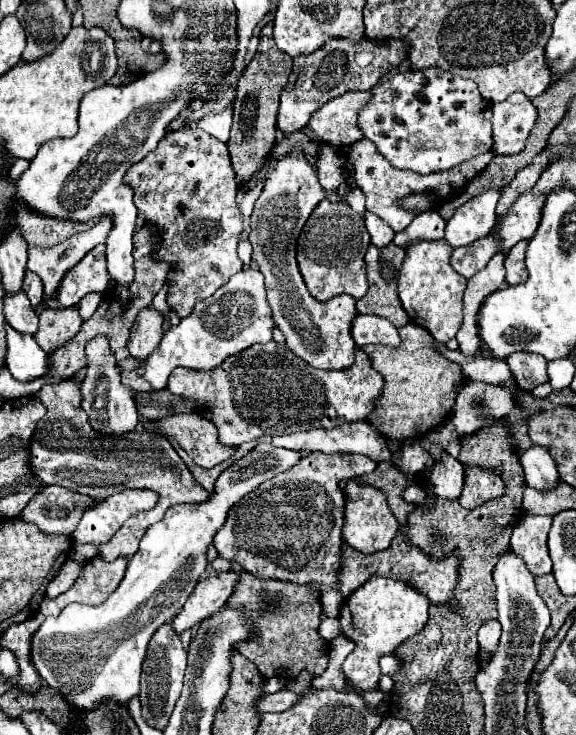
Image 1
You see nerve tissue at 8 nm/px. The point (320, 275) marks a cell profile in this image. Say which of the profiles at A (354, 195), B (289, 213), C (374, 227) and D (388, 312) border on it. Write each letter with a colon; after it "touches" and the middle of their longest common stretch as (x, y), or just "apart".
A: touches (351, 206)
B: touches (299, 268)
C: touches (366, 228)
D: touches (366, 273)

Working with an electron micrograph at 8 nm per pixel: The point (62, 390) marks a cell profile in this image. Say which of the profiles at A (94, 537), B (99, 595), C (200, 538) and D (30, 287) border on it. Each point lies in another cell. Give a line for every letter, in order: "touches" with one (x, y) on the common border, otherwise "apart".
A: touches (134, 515)
B: touches (113, 560)
C: touches (163, 517)
D: apart

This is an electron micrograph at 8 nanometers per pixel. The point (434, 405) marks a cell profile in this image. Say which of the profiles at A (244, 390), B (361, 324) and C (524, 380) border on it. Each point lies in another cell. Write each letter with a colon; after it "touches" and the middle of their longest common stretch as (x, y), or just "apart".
A: touches (381, 377)
B: touches (385, 344)
C: apart

